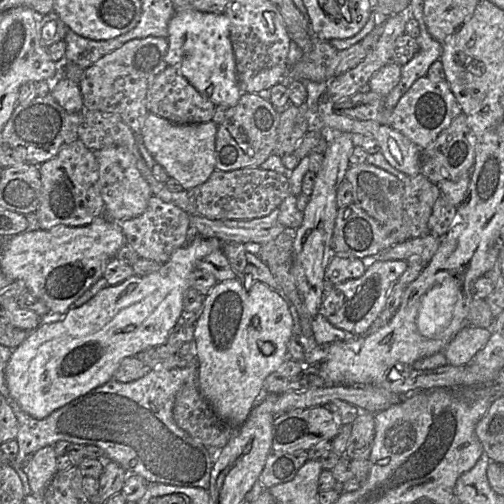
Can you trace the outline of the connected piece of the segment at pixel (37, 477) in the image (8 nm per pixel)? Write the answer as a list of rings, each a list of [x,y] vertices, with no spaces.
[[[53,446],[37,451],[27,469],[27,477],[32,495],[42,497],[54,475],[58,472],[57,458]]]

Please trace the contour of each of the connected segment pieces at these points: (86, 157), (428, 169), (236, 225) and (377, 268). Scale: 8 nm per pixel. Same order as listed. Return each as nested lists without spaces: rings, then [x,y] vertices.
[[[80,139],[64,146],[56,156],[39,165],[41,198],[36,212],[40,230],[60,225],[84,226],[96,217],[104,216],[105,203],[100,192],[97,157]]]
[[[464,114],[457,116],[420,156],[420,173],[433,183],[457,181],[464,175],[470,175],[475,162],[478,139],[467,123]]]
[[[279,209],[272,210],[267,216],[244,219],[212,220],[199,215],[190,215],[190,225],[194,233],[202,237],[212,237],[224,242],[263,244],[274,240],[285,231],[278,221]]]
[[[407,260],[369,261],[362,276],[334,285],[324,299],[319,314],[337,328],[363,336],[383,310],[392,285],[407,269]]]

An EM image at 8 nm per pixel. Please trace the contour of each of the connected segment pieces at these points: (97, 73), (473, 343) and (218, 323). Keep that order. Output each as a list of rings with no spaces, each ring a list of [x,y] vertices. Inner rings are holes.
[[[164,37],[133,39],[85,69],[78,82],[84,109],[118,114],[135,135],[141,134],[148,114],[146,95],[154,78],[168,66],[165,60],[168,46],[168,40]]]
[[[467,325],[461,329],[443,350],[449,365],[467,366],[476,353],[488,342],[491,331]]]
[[[239,278],[218,282],[206,295],[202,312],[195,322],[193,341],[196,344],[198,387],[215,415],[225,424],[239,429],[264,392],[265,379],[277,371],[288,358],[288,343],[293,335],[294,322],[289,310],[290,301],[260,281],[246,290]],[[270,342],[275,350],[271,355],[261,353],[259,344]]]

